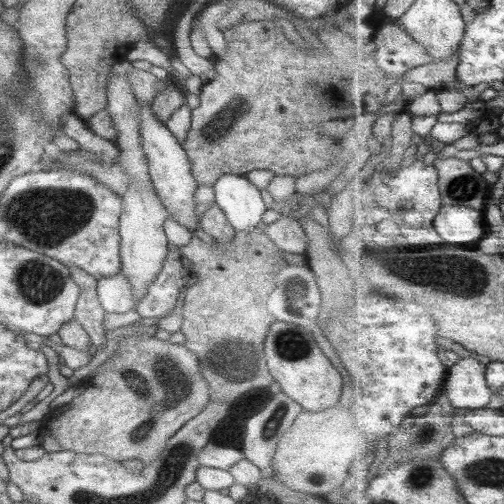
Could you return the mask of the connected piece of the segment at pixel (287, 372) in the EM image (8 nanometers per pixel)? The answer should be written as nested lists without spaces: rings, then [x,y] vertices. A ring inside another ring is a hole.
[[[274,321],[265,336],[263,354],[265,354],[266,369],[279,384],[280,392],[300,404],[303,410],[317,412],[337,405],[343,388],[343,375],[330,363],[324,352],[317,348],[313,338],[313,334],[309,334],[301,326]]]

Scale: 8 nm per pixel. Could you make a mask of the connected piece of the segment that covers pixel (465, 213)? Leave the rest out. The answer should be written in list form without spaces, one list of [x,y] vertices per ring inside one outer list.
[[[444,206],[434,223],[447,244],[476,243],[489,232],[485,211],[468,206]]]

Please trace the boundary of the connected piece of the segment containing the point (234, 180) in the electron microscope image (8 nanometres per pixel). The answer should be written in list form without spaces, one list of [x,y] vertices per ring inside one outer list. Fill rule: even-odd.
[[[220,174],[212,188],[214,203],[224,212],[226,219],[235,231],[246,231],[261,224],[261,214],[265,212],[266,208],[263,205],[260,191],[244,175]]]

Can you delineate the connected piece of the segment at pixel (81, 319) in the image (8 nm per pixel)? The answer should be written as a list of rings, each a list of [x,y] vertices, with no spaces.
[[[71,263],[66,266],[71,278],[80,288],[73,317],[89,336],[90,344],[100,350],[106,341],[102,326],[105,311],[101,308],[96,295],[95,283],[97,280]]]

